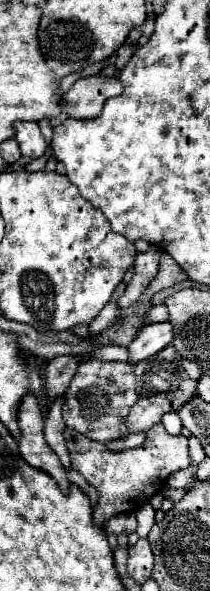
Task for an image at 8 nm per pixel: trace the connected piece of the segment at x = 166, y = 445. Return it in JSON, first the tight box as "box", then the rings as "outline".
{"box":[64,424,190,526],"outline":[[[162,424],[152,426],[146,432],[146,440],[138,448],[128,448],[118,454],[106,450],[104,444],[88,440],[82,434],[72,434],[70,428],[64,432],[64,440],[68,446],[70,462],[76,472],[80,472],[90,486],[98,490],[98,504],[92,510],[92,520],[96,526],[104,526],[106,520],[118,514],[134,514],[142,504],[150,502],[150,498],[162,490],[166,478],[190,464],[190,450],[186,436],[172,436],[164,430]]]}

